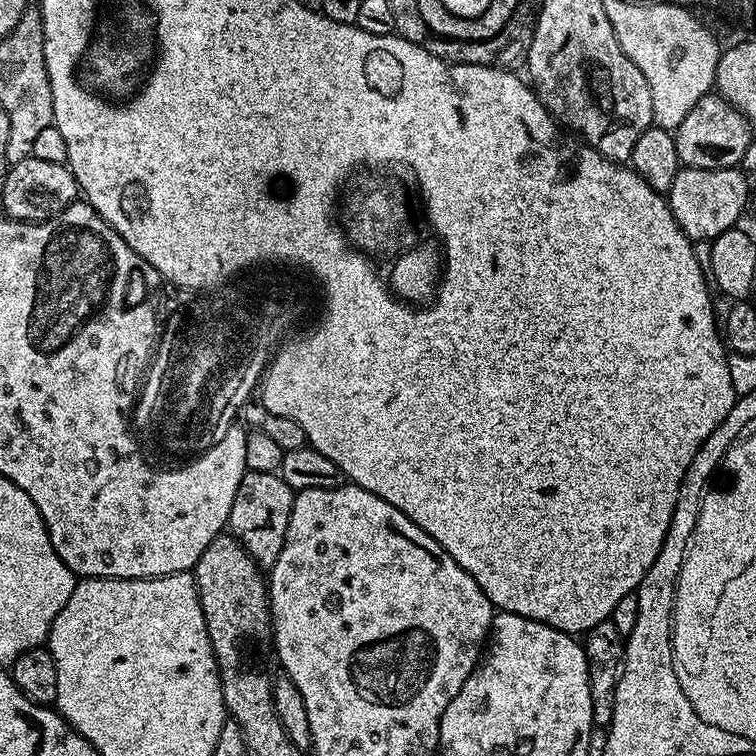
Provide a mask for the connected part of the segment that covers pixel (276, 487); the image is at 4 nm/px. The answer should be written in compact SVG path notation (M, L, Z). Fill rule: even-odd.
M245 472L238 486L238 494L234 494L234 502L230 506L230 518L227 531L235 536L237 542L248 551L250 558L262 570L270 570L274 562L278 562L278 554L282 554L282 546L286 538L286 526L290 526L290 510L294 493L290 486L275 472Z

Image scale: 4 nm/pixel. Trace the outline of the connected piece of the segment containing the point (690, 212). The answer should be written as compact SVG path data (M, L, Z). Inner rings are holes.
M681 167L674 174L674 186L666 193L666 199L678 226L689 240L712 240L724 231L741 223L740 215L748 204L748 180L739 167L702 170L701 168Z

